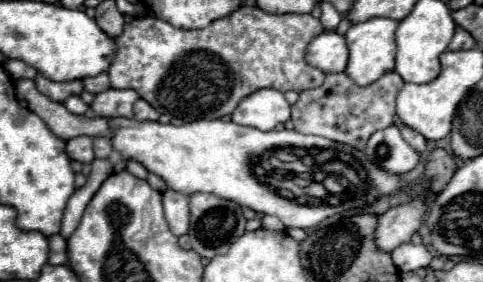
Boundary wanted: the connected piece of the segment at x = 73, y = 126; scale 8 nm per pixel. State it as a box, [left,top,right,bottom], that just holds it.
[16,79,110,141]

